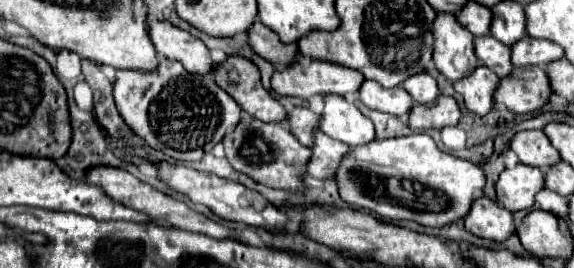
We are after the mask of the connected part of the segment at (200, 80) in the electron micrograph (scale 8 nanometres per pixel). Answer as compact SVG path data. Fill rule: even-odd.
M164 58L156 72L118 70L114 100L124 122L144 142L178 162L200 160L240 122L240 106L216 86L212 76L190 74L180 62Z

